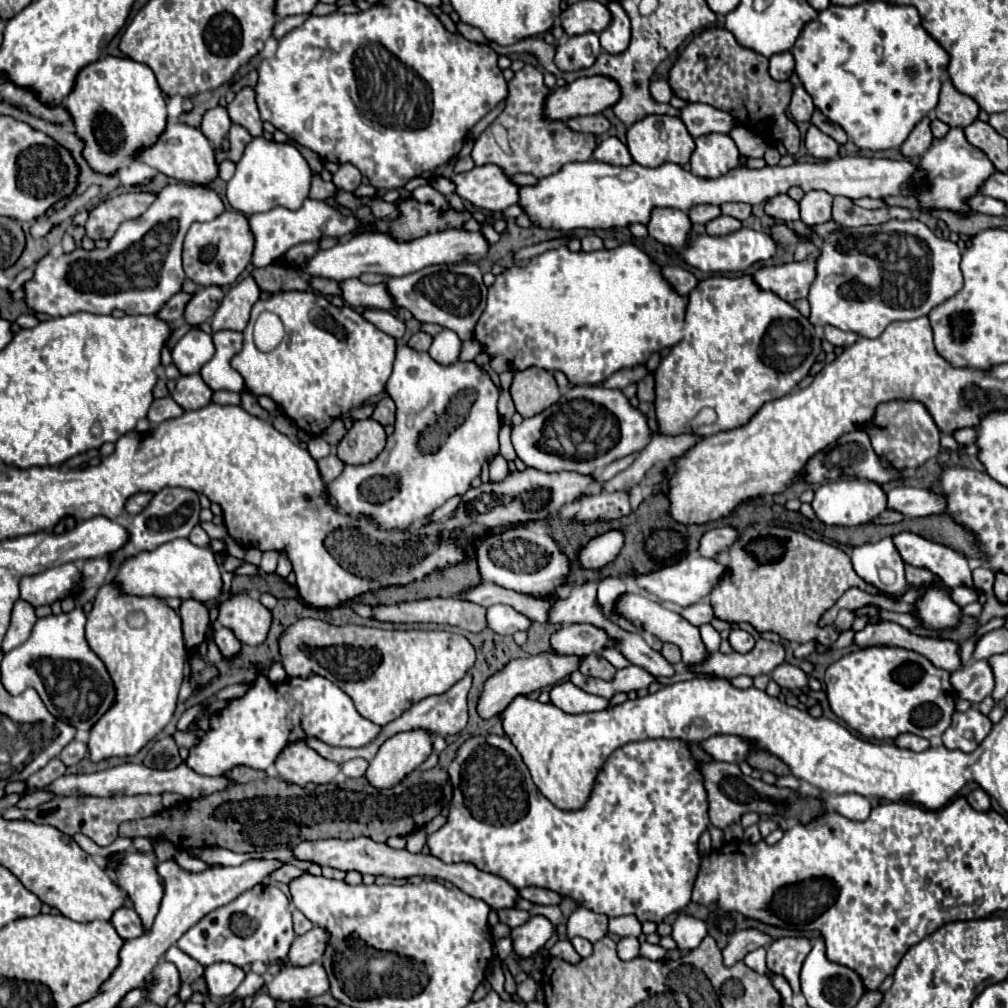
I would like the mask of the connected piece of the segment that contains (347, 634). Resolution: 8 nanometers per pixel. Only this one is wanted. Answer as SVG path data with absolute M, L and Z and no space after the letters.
M311 617L299 619L283 631L279 653L289 677L319 673L331 679L353 699L357 711L377 725L387 725L425 697L445 693L475 663L473 645L457 633L335 627Z

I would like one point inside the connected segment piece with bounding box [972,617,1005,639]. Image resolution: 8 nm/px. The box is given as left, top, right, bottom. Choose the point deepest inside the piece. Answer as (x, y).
(998, 622)

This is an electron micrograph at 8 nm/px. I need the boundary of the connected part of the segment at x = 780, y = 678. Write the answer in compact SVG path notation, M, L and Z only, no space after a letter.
M787 663L779 665L779 667L773 671L771 677L773 677L781 687L787 687L787 689L801 689L801 687L805 687L805 685L809 683L809 675L807 675L805 671L801 671L801 669L795 667L795 665L787 665Z

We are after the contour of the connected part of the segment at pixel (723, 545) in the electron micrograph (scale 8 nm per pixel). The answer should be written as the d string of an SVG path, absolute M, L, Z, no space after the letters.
M719 527L711 529L701 537L699 553L704 557L718 557L719 562L726 565L728 563L729 547L739 539L739 533L733 527Z

